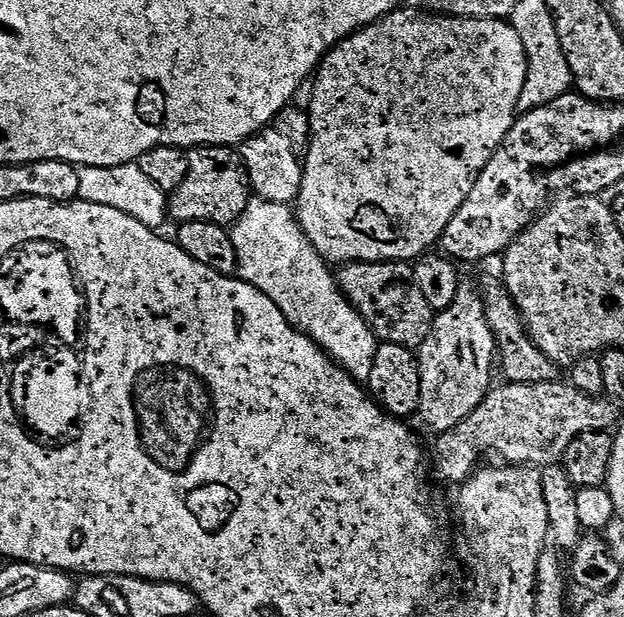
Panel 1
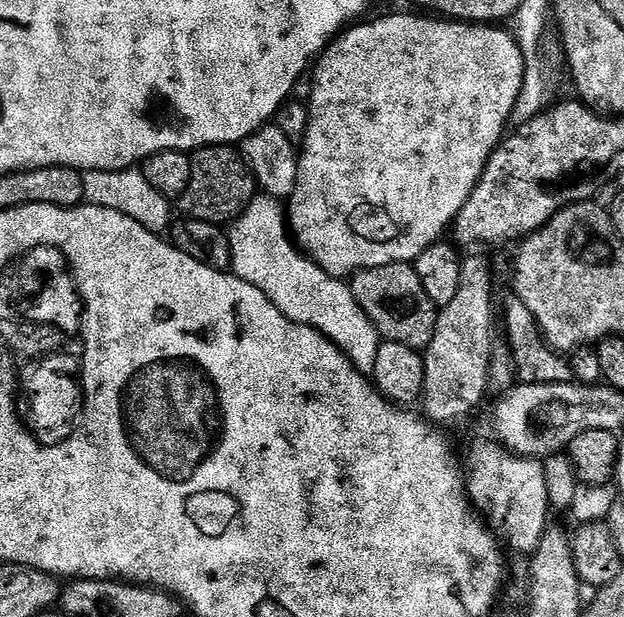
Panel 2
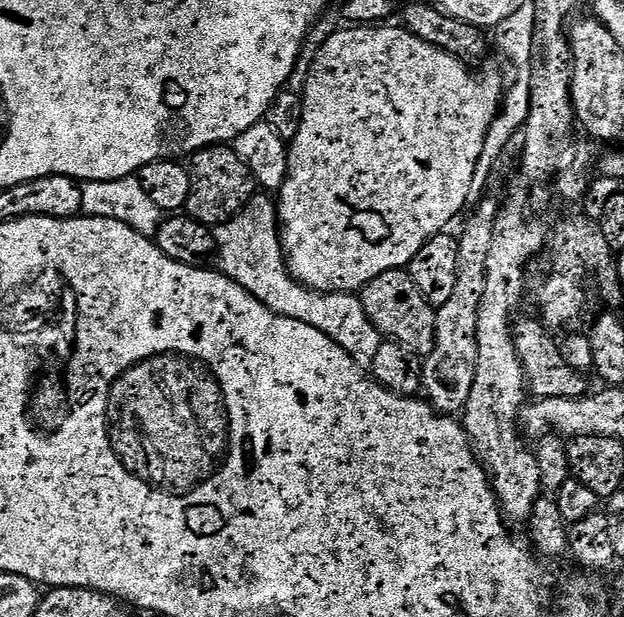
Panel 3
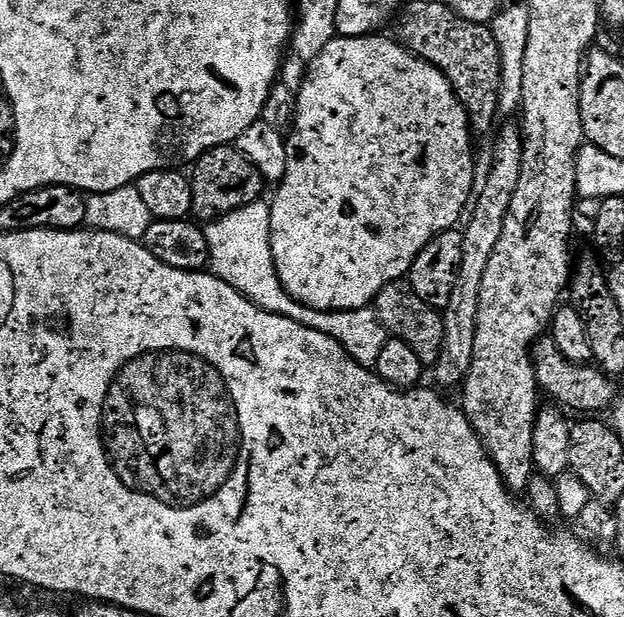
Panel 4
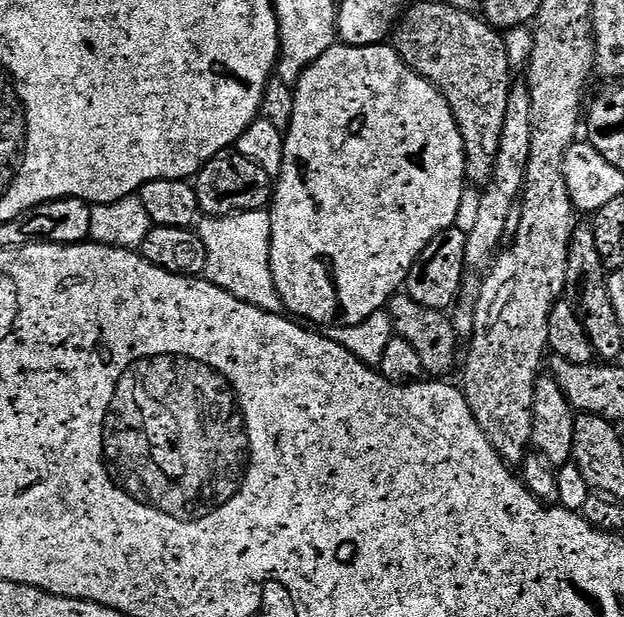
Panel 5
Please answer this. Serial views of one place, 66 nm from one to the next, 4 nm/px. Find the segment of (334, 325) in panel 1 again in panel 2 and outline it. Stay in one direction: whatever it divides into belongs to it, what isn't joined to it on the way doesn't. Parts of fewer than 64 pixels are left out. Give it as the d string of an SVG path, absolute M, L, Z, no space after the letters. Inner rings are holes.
M267 194L256 195L244 207L243 212L231 221L227 233L232 255L231 271L238 278L250 282L250 286L258 286L258 290L262 290L262 294L266 294L266 298L270 298L270 302L278 306L278 310L287 320L318 330L351 358L358 371L371 374L382 343L380 331L372 325L370 318L354 298L351 287L343 279L326 274L301 251L290 231L285 205L279 199Z

